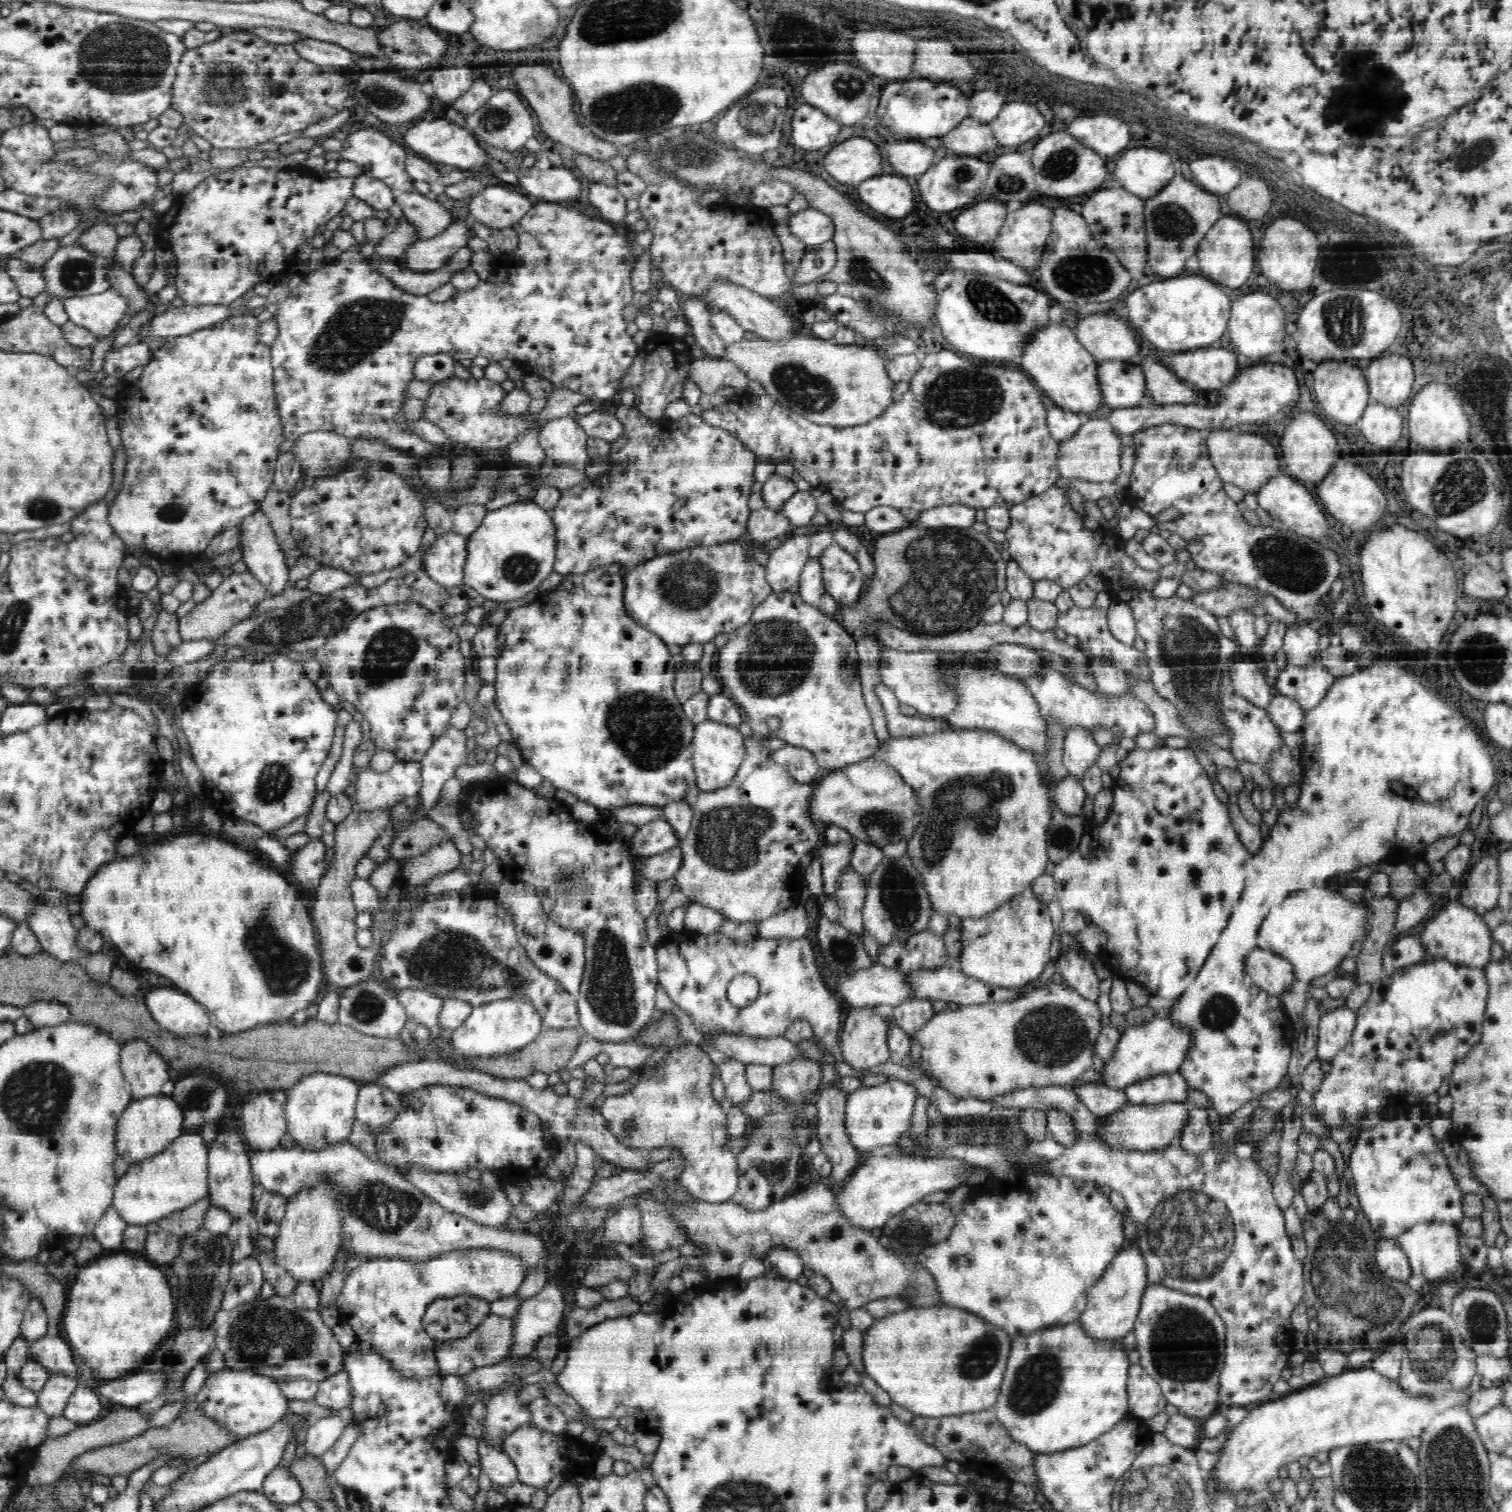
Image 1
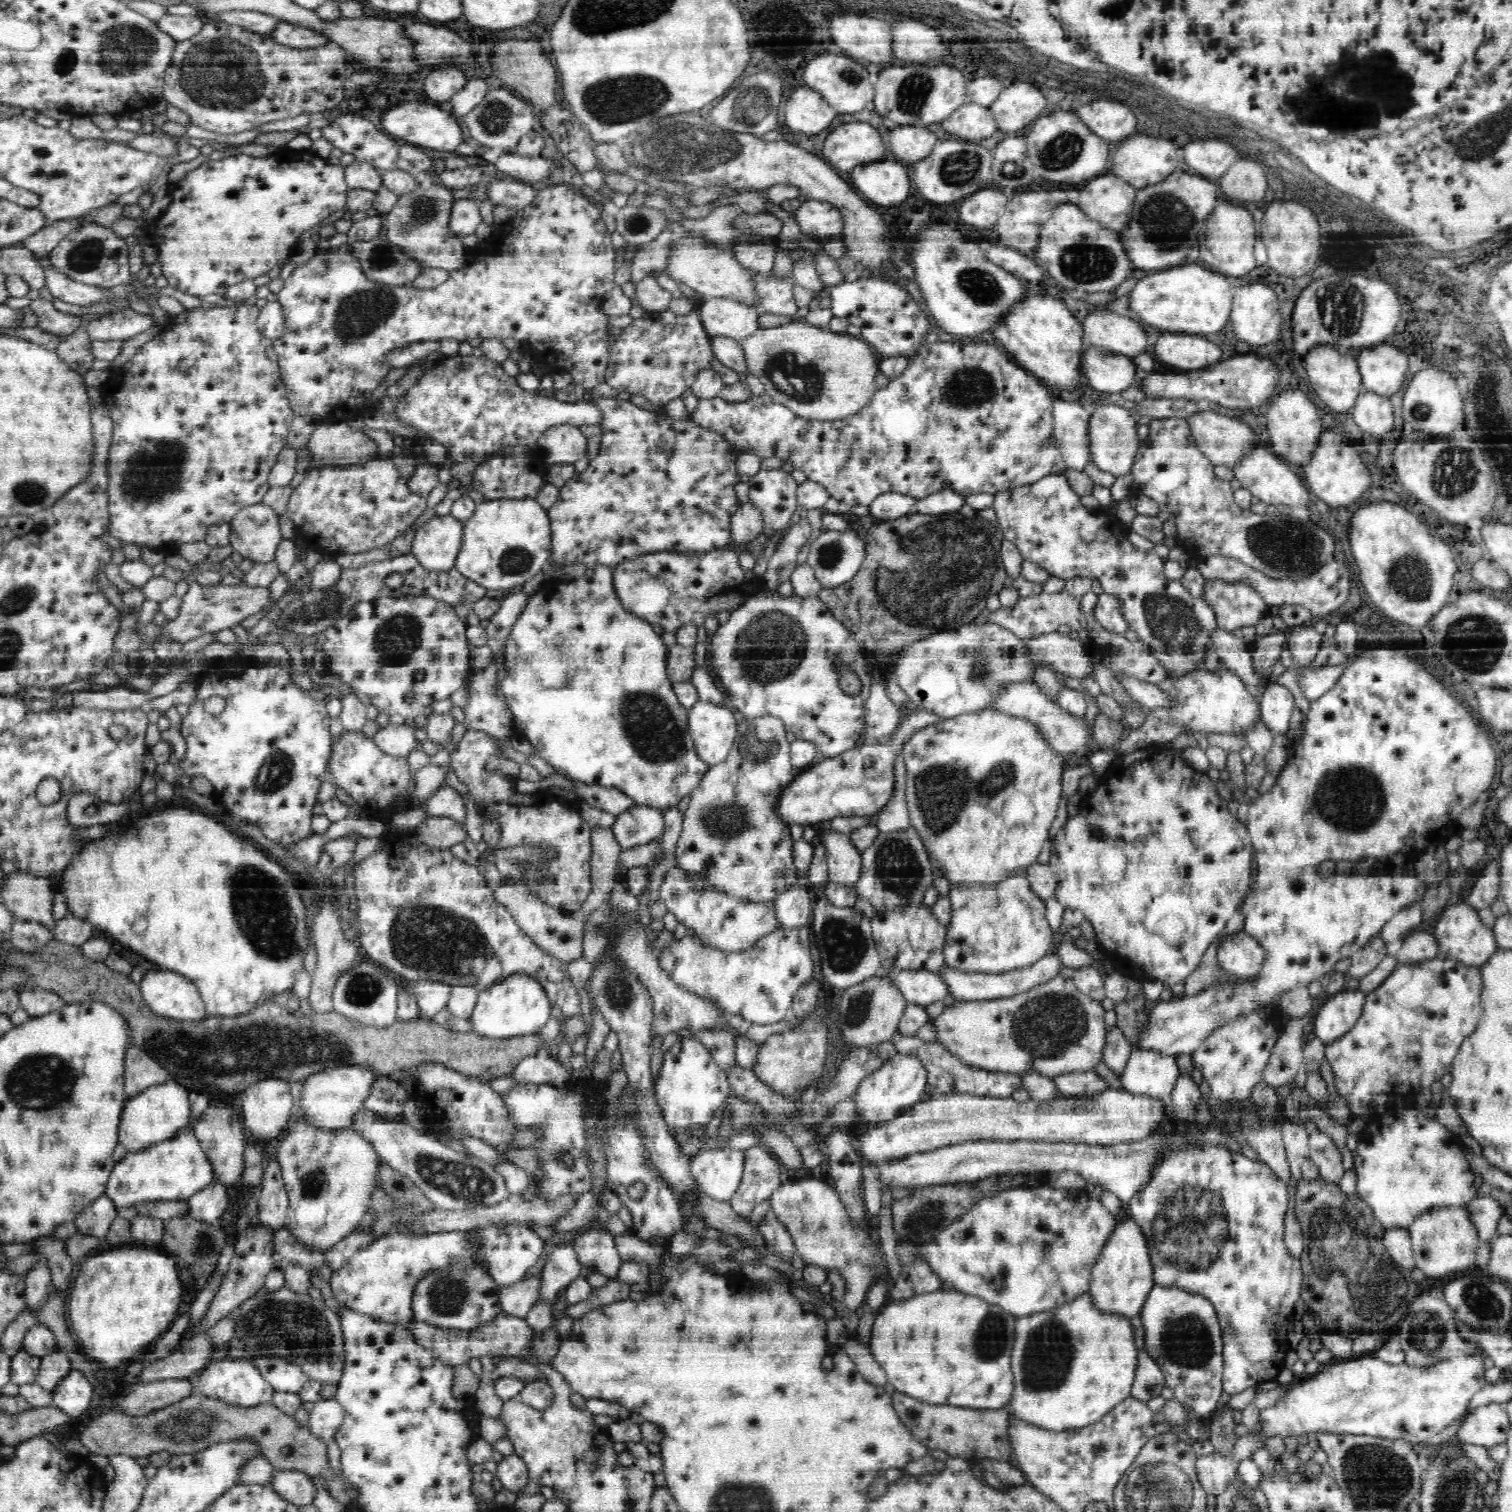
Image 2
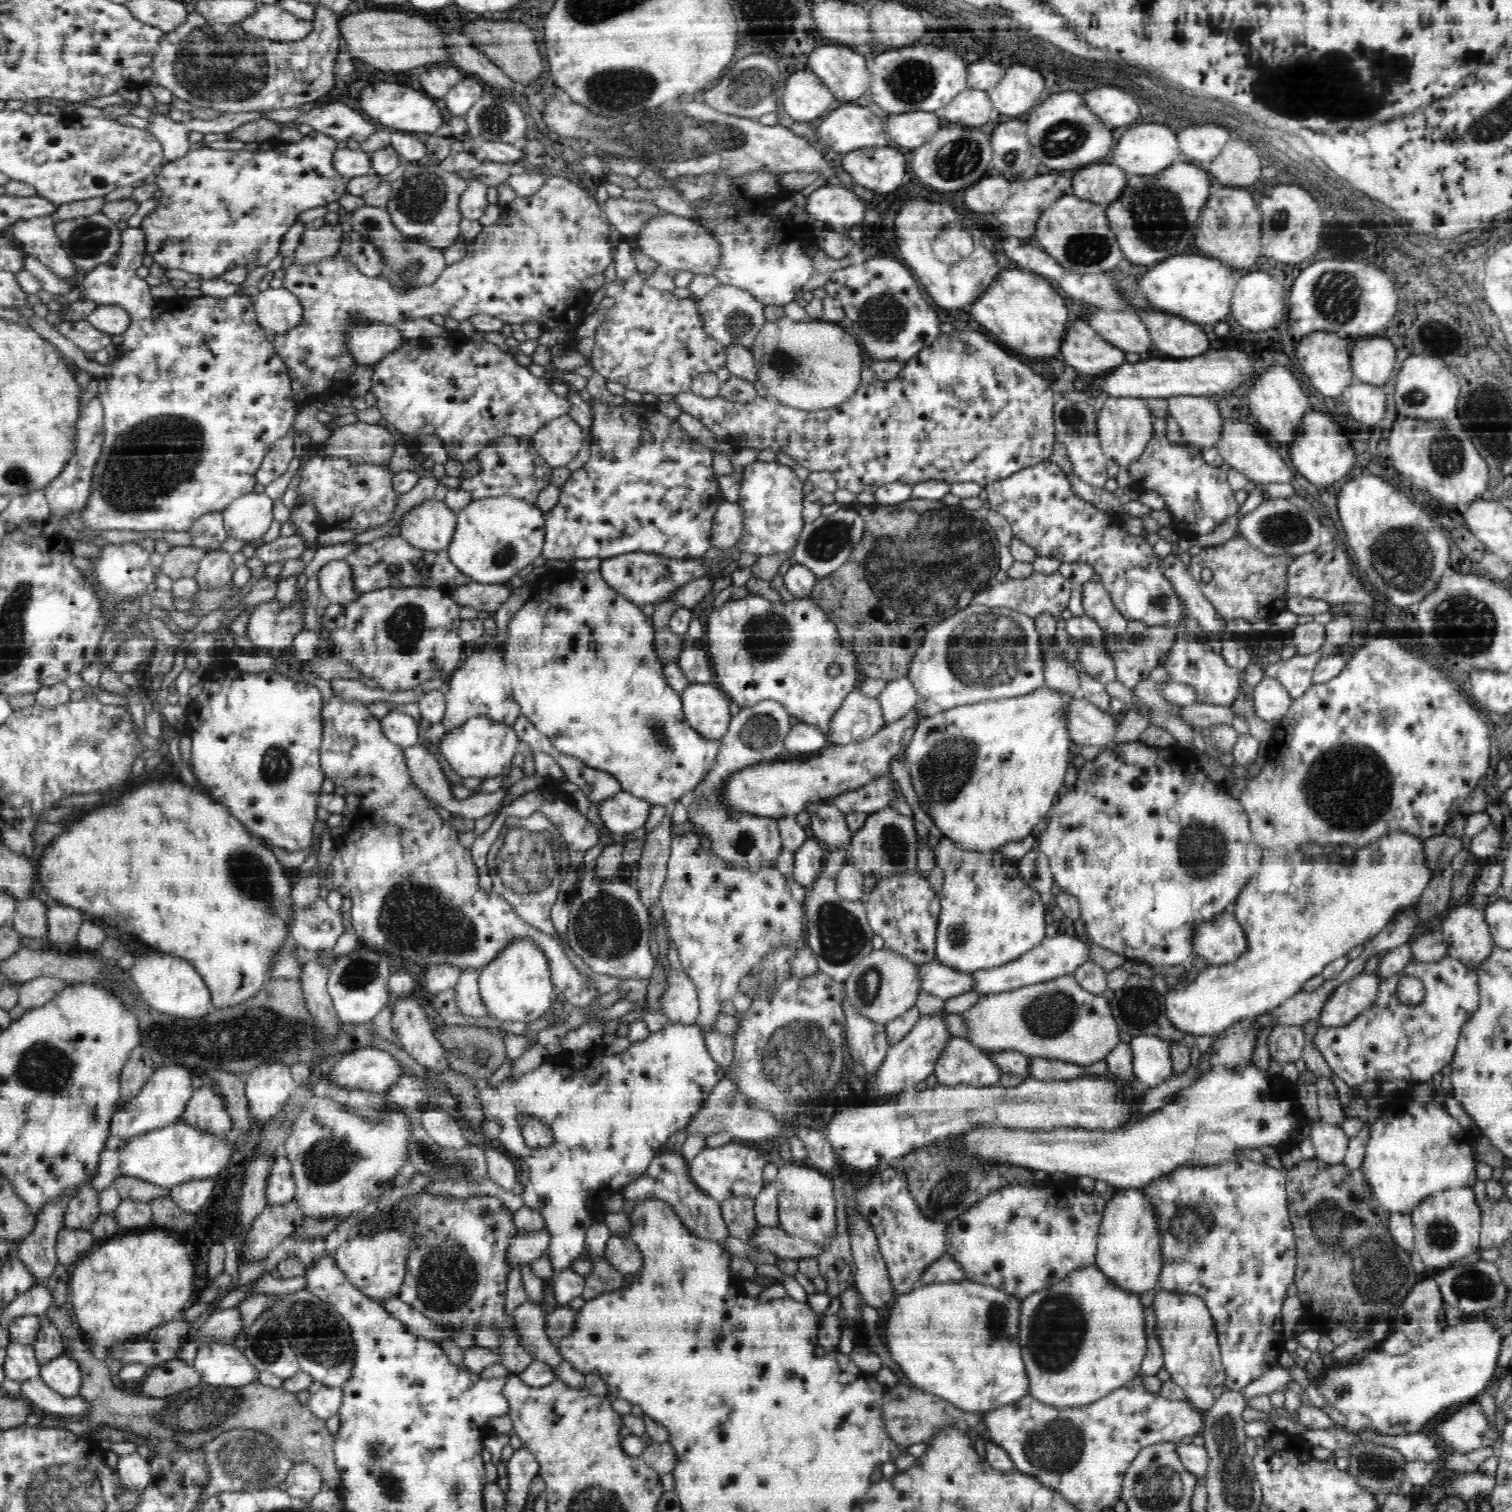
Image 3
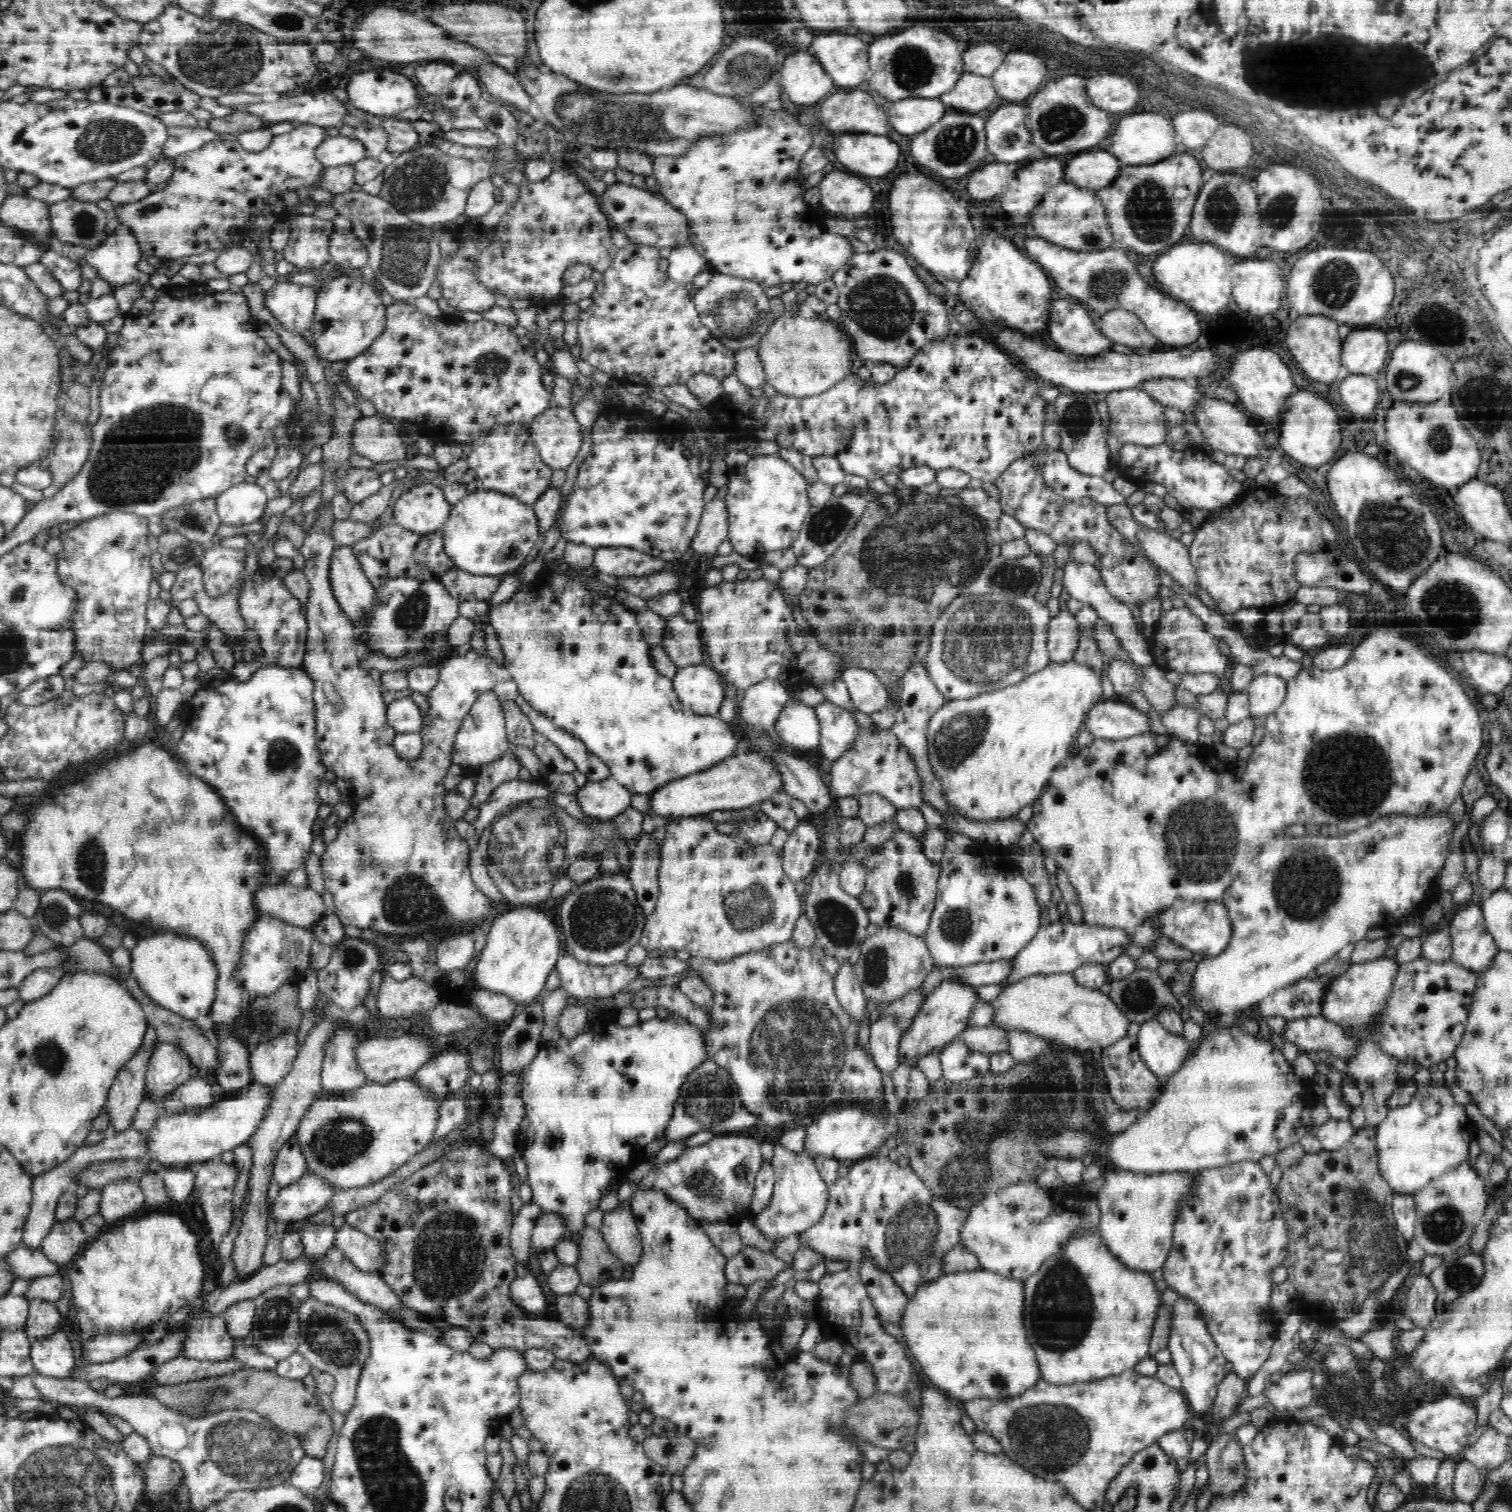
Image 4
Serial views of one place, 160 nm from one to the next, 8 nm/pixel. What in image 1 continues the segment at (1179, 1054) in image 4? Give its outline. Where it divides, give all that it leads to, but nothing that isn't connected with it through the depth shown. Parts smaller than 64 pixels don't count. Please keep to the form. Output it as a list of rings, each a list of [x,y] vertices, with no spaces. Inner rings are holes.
[[[1181,1073],[1154,1076],[1125,1091],[1128,1102],[1134,1106],[1186,1103],[1189,1085]]]

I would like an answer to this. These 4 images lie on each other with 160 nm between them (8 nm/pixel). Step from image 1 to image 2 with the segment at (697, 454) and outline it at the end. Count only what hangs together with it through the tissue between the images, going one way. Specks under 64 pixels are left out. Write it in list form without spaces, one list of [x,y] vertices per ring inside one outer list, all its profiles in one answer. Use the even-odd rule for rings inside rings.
[[[615,396],[594,397],[590,401],[603,411],[599,451],[589,460],[586,470],[560,487],[557,501],[547,509],[552,529],[552,563],[560,568],[577,562],[589,569],[597,565],[614,567],[624,558],[636,558],[646,552],[701,553],[730,545],[732,516],[740,506],[733,487],[742,479],[735,465],[740,449],[722,445],[714,431],[695,423],[690,415],[672,418],[663,409],[646,410]],[[652,462],[654,470],[662,470],[664,476],[638,474],[642,468],[650,470]],[[622,492],[632,492],[632,498],[622,498]]]

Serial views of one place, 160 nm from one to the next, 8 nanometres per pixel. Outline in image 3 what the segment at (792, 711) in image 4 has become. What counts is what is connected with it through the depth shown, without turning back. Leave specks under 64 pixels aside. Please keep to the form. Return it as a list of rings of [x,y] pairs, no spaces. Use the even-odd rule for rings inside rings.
[[[808,725],[792,726],[787,734],[785,749],[792,756],[808,756],[827,746],[824,733]]]

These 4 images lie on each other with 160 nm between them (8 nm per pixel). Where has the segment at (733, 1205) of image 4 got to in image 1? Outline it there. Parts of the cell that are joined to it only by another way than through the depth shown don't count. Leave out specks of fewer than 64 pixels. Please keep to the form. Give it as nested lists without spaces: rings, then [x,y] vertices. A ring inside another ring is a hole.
[[[683,1042],[674,1054],[666,1054],[662,1059],[663,1076],[657,1080],[638,1082],[630,1092],[610,1096],[602,1102],[600,1108],[595,1108],[608,1122],[609,1131],[613,1137],[632,1147],[632,1149],[646,1149],[650,1152],[657,1146],[674,1146],[680,1153],[686,1154],[690,1168],[690,1174],[682,1173],[679,1181],[683,1188],[696,1200],[702,1200],[712,1204],[720,1204],[731,1201],[739,1188],[737,1155],[731,1153],[730,1141],[732,1136],[727,1132],[727,1114],[718,1106],[718,1102],[712,1098],[712,1062],[709,1055],[698,1045],[688,1045]],[[628,1119],[634,1120],[636,1128],[632,1136],[627,1136]]]

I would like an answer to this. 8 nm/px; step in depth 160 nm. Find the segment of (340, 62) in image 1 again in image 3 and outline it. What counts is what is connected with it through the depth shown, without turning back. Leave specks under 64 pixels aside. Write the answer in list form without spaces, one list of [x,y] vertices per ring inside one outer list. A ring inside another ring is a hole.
[[[256,3],[257,9],[239,25],[257,37],[270,41],[302,41],[310,34],[313,21],[301,20],[278,4]]]

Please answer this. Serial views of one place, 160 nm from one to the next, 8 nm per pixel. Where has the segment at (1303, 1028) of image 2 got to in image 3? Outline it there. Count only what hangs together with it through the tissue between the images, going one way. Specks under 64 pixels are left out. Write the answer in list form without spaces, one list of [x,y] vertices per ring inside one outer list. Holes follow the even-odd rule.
[[[1275,1025],[1268,1039],[1270,1058],[1282,1066],[1289,1062],[1295,1063],[1302,1056],[1305,1040],[1306,1033],[1302,1027]]]

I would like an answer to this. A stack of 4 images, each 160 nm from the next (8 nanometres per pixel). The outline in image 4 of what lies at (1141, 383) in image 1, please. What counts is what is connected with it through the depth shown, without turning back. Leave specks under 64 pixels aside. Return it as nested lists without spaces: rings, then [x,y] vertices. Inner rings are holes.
[[[1056,298],[1050,310],[1049,339],[1073,356],[1096,358],[1112,352],[1113,342],[1092,323],[1086,306]]]

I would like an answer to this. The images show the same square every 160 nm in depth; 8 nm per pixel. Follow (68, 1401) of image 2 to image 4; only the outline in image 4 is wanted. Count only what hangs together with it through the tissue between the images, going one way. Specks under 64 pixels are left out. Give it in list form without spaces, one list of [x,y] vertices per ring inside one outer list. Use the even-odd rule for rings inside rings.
[[[78,1328],[58,1329],[52,1336],[32,1341],[31,1361],[36,1372],[45,1377],[68,1379],[76,1366],[76,1359],[69,1337],[79,1338]]]

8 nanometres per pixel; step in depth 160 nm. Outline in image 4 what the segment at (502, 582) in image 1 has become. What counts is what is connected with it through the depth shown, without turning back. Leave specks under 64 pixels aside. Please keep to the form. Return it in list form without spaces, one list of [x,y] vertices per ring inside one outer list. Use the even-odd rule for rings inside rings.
[[[476,491],[468,493],[452,505],[451,514],[442,528],[445,553],[454,561],[456,567],[477,576],[500,576],[522,568],[538,540],[539,519],[532,505],[524,504],[510,495],[496,491]]]

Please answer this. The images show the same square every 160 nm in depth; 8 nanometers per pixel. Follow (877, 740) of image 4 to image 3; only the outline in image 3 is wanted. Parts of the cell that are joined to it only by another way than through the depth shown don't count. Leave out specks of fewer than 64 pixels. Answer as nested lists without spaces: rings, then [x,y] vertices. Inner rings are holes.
[[[886,775],[856,792],[848,792],[848,794],[836,797],[833,803],[839,812],[844,813],[844,816],[852,813],[866,816],[890,806],[894,802],[894,796],[896,793],[892,791],[892,777]]]

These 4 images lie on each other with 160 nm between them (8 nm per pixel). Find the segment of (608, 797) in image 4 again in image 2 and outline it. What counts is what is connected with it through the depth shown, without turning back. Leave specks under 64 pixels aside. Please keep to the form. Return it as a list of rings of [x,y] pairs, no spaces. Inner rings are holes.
[[[635,804],[615,816],[611,829],[618,844],[626,850],[658,840],[664,832],[664,825],[662,810]]]

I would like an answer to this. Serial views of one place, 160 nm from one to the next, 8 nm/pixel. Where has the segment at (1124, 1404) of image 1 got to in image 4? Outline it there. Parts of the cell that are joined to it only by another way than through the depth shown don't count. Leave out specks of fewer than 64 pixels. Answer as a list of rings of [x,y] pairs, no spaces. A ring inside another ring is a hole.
[[[1098,1228],[1080,1232],[1068,1242],[1060,1256],[1050,1258],[1024,1284],[1023,1323],[1029,1348],[1036,1357],[1042,1379],[1066,1385],[1087,1380],[1100,1380],[1120,1374],[1146,1356],[1150,1356],[1150,1342],[1161,1296],[1154,1279],[1144,1272],[1133,1272],[1113,1258],[1105,1248]]]

